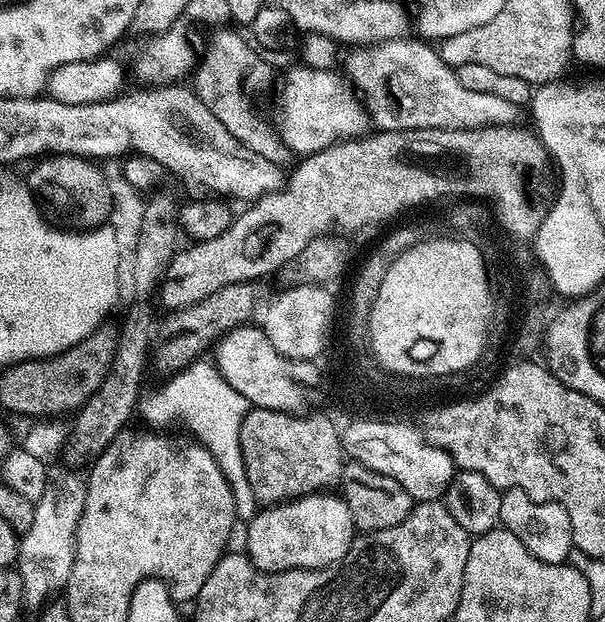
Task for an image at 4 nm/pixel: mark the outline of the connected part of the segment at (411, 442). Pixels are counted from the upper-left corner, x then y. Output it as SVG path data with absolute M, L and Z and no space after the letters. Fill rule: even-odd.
M348 422L341 431L343 450L354 462L365 465L377 473L385 473L420 503L439 501L446 496L447 487L457 474L455 462L449 453L432 447L420 434L406 425Z

